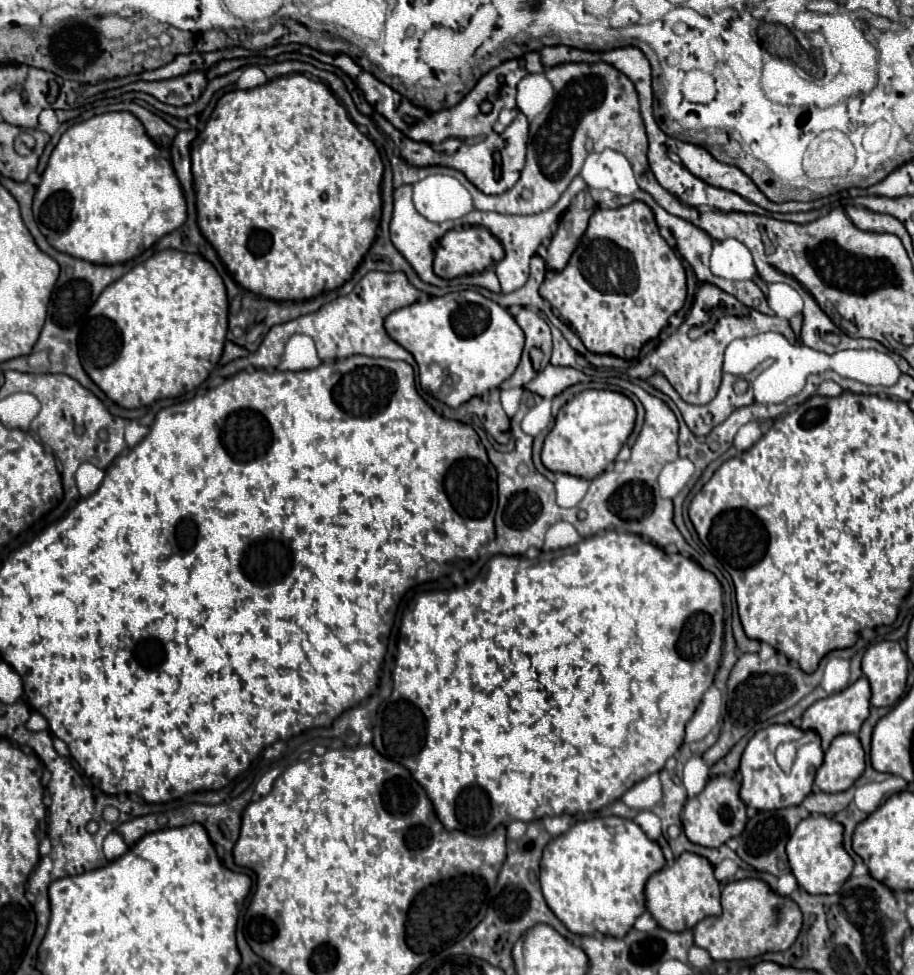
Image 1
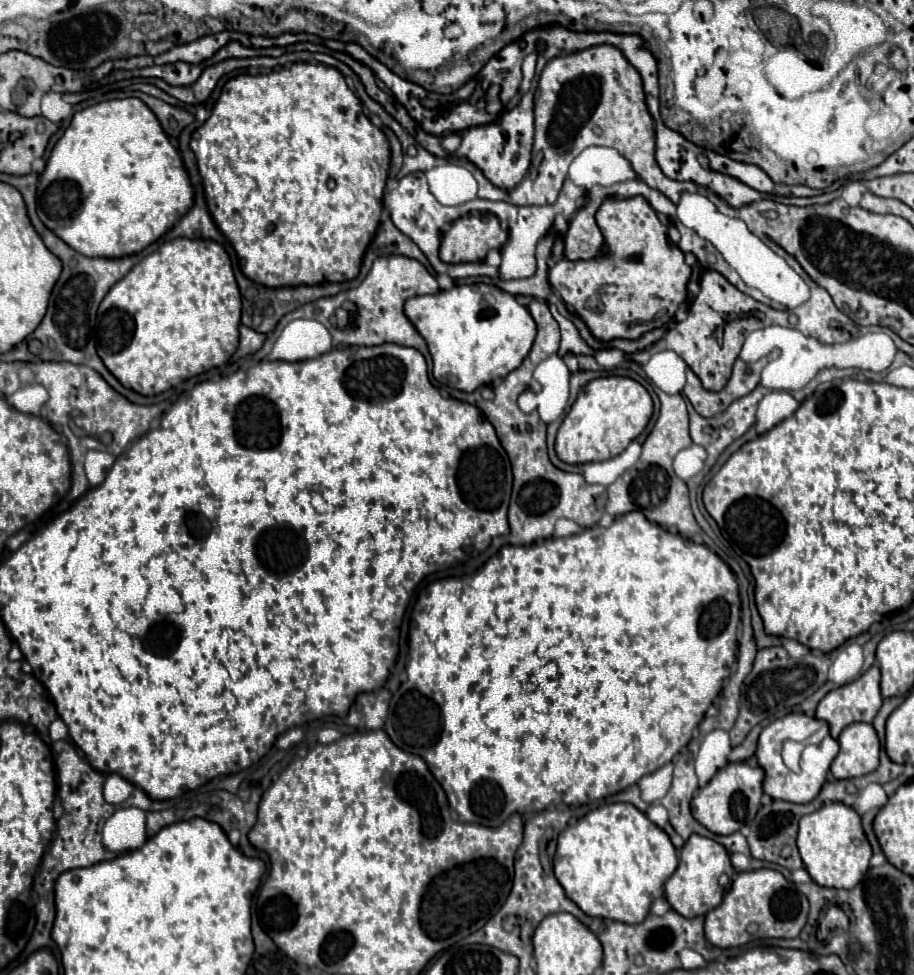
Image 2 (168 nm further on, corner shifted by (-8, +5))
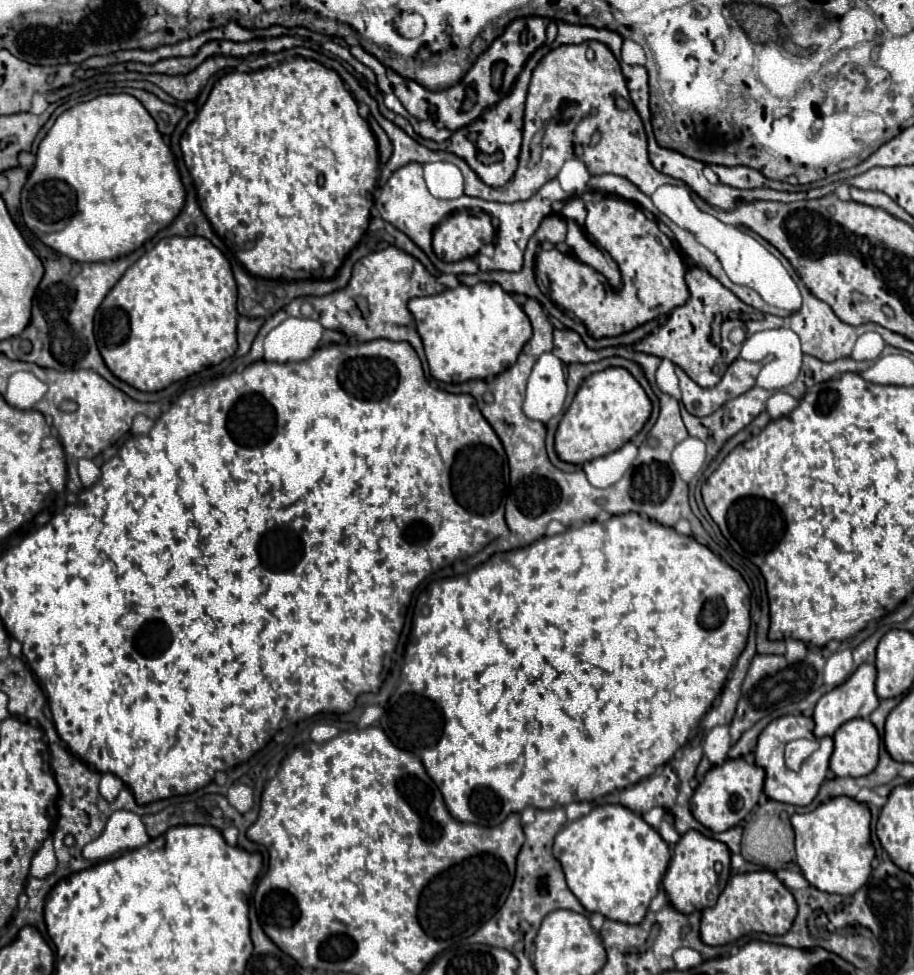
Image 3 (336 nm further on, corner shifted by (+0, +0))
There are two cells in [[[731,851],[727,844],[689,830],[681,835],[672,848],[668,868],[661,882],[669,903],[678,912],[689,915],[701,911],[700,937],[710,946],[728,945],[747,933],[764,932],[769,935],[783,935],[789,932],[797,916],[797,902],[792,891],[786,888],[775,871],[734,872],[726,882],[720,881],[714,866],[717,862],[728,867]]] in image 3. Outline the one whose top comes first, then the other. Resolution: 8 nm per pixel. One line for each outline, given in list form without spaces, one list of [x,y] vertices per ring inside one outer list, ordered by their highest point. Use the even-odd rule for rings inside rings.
[[[689,830],[681,835],[680,840],[672,848],[671,859],[661,882],[661,887],[666,891],[671,906],[687,915],[715,906],[723,882],[721,881],[721,884],[718,882],[721,877],[714,870],[714,866],[719,862],[728,867],[730,855],[731,851],[727,844],[706,836],[698,830]]]
[[[775,871],[734,872],[728,884],[724,882],[715,906],[701,911],[700,937],[710,946],[728,945],[747,933],[764,932],[783,935],[789,932],[797,916],[797,902]]]

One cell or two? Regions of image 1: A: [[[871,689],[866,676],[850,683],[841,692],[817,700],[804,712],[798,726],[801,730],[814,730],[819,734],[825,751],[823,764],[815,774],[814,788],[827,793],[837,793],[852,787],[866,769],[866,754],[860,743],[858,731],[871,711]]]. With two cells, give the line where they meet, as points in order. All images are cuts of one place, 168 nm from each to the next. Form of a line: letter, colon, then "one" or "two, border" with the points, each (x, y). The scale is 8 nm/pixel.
A: two, border (856, 735), (849, 732), (839, 734), (824, 750)

